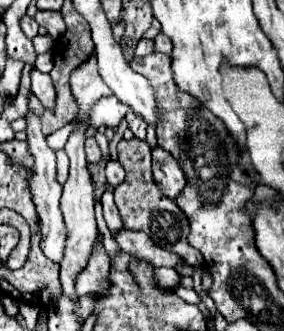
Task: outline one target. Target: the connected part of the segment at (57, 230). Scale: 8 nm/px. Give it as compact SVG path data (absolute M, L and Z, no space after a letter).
M26 117L28 123L28 147L30 153L34 155L34 167L32 167L32 195L34 195L34 205L36 211L40 213L40 227L42 227L42 251L48 259L52 261L60 261L62 251L64 251L64 237L66 237L66 225L62 221L62 213L60 213L60 195L62 195L62 185L56 181L56 155L54 151L48 147L46 137L40 131L40 121L36 121L36 117Z

